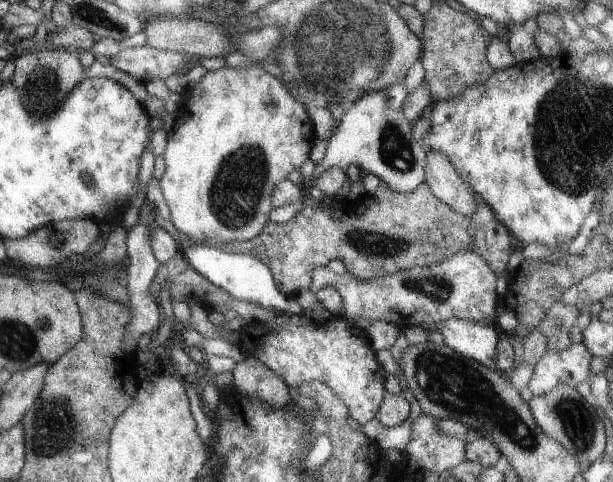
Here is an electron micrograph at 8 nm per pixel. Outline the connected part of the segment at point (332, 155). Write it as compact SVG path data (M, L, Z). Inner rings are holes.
M403 82L393 83L385 89L365 93L363 97L353 101L329 137L325 155L321 161L315 163L311 179L314 180L314 177L318 177L329 167L346 170L349 165L354 165L379 178L393 191L413 191L417 185L424 183L424 161L427 153L421 142L415 141L411 136L413 125L401 113L406 95Z

